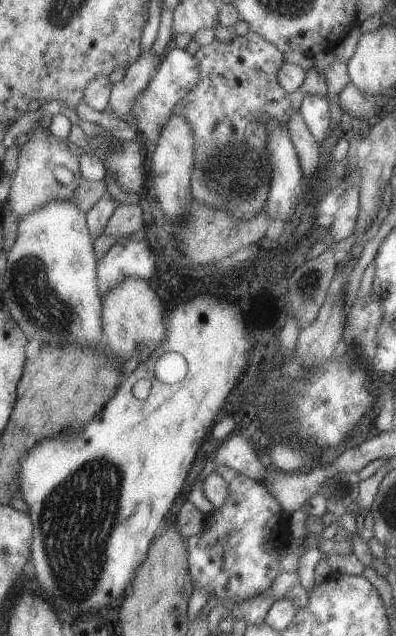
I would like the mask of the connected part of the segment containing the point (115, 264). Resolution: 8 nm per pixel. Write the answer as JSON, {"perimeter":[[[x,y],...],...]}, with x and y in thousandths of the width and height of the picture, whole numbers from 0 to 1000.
{"perimeter":[[[298,374],[263,404],[245,406],[242,445],[250,464],[268,461],[318,436],[354,436],[376,442],[394,429],[389,414],[394,407],[366,377]]]}

